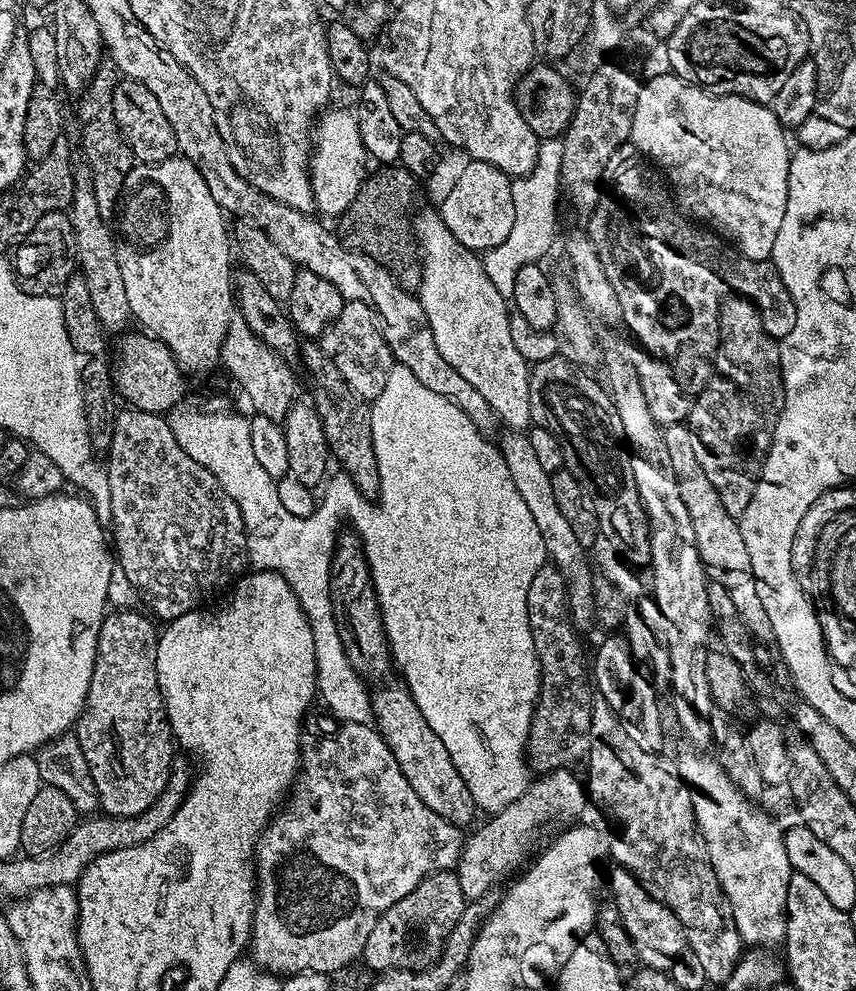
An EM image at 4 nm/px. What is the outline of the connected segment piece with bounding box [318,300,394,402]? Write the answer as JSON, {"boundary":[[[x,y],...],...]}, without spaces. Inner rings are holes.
{"boundary":[[[345,300],[342,314],[319,337],[318,343],[330,362],[338,366],[342,378],[346,378],[346,382],[350,382],[350,386],[354,386],[354,390],[358,390],[364,400],[373,402],[378,398],[385,389],[386,378],[390,375],[394,361],[378,317],[369,304],[361,300]]]}

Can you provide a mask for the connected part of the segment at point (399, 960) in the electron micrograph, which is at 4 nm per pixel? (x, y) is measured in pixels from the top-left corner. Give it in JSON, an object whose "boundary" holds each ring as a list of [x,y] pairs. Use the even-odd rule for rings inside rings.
{"boundary":[[[455,871],[431,872],[402,902],[394,902],[374,930],[370,930],[370,938],[366,938],[363,963],[373,968],[373,973],[390,970],[414,970],[426,968],[440,956],[450,930],[454,930],[458,918],[462,918],[462,910],[466,901],[462,894],[462,886],[458,886]]]}

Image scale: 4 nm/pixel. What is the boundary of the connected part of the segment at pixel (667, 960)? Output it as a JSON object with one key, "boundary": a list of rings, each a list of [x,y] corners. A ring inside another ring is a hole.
{"boundary":[[[619,866],[613,869],[610,900],[618,906],[618,914],[622,914],[622,926],[626,926],[630,942],[634,942],[637,961],[645,968],[671,969],[676,957],[686,948],[684,923],[674,914],[671,906],[664,903],[659,895],[653,894],[649,885],[633,872]]]}

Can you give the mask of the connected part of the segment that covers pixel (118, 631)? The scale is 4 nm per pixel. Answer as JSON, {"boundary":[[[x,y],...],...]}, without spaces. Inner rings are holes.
{"boundary":[[[112,610],[105,615],[98,634],[90,690],[74,725],[74,735],[82,746],[82,754],[86,754],[90,774],[100,795],[100,808],[109,816],[140,816],[144,813],[162,794],[174,767],[174,737],[156,673],[158,628],[147,615],[144,617],[138,611]]]}

